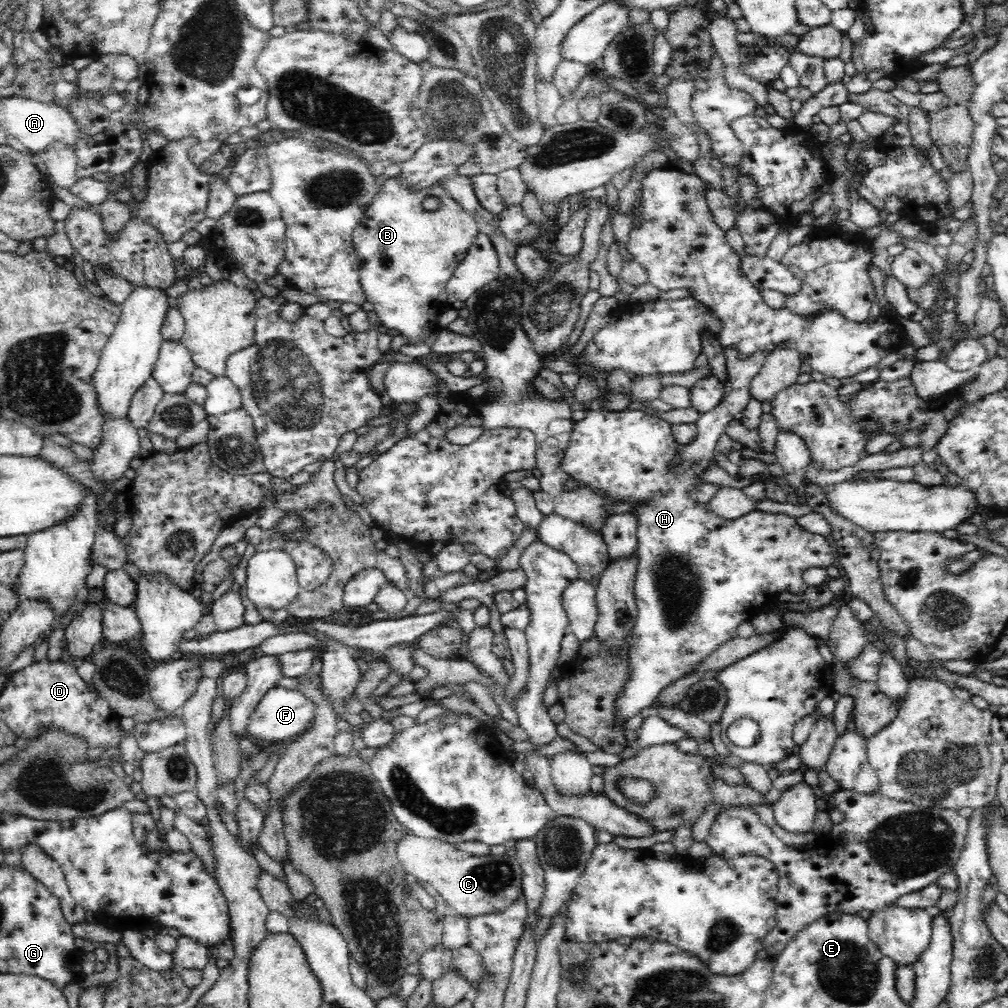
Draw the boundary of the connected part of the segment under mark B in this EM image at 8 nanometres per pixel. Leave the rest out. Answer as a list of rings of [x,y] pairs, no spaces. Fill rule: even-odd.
[[[402,175],[386,179],[370,207],[364,212],[361,224],[353,233],[353,244],[361,261],[360,283],[366,293],[366,300],[374,304],[380,320],[378,326],[382,330],[397,330],[400,336],[408,339],[406,345],[432,346],[438,330],[441,329],[437,321],[438,315],[446,307],[438,301],[438,296],[445,292],[445,286],[454,270],[467,256],[467,251],[479,233],[474,216],[452,200],[440,183],[415,192],[414,187],[408,187],[408,181]],[[428,195],[439,198],[440,208],[434,211],[422,209],[424,197]]]

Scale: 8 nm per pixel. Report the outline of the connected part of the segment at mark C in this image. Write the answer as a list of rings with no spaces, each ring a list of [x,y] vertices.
[[[408,834],[396,844],[396,854],[408,874],[431,884],[446,900],[451,911],[467,917],[502,912],[523,892],[524,871],[518,861],[516,847],[508,847],[504,854],[474,856],[458,849],[455,844]]]

